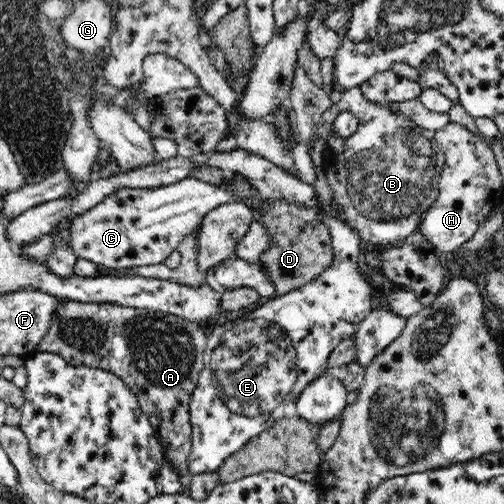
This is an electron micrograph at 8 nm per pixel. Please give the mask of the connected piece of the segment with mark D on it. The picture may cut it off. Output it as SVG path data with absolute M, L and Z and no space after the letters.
M271 198L257 211L256 220L267 232L267 247L258 255L257 262L264 267L267 279L275 288L276 297L306 286L328 266L332 266L329 228L321 221L314 207L284 198Z

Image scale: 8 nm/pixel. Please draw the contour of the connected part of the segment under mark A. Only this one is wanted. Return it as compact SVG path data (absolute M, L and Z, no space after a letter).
M56 295L55 313L37 351L56 353L72 365L90 365L108 370L120 377L138 397L139 405L148 415L156 438L163 446L165 457L180 477L189 474L188 456L191 452L189 400L203 369L203 352L207 337L196 321L152 309L135 309L113 302L82 302Z

